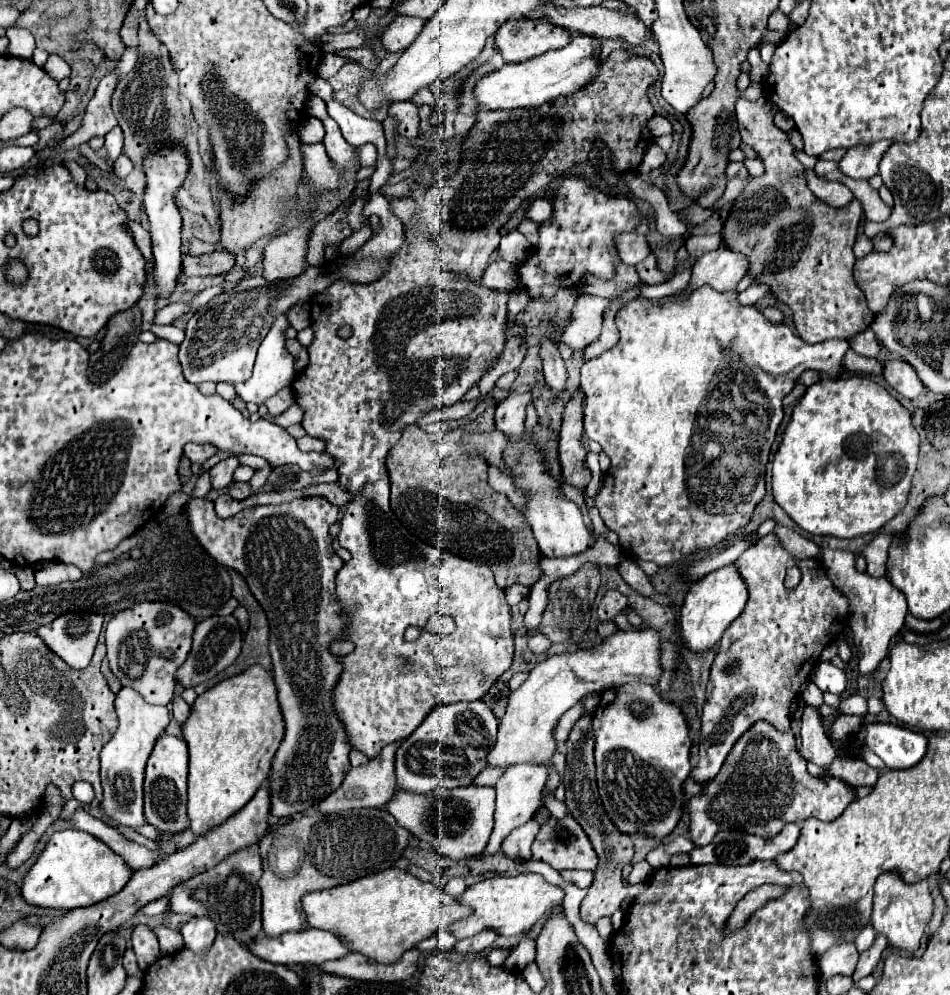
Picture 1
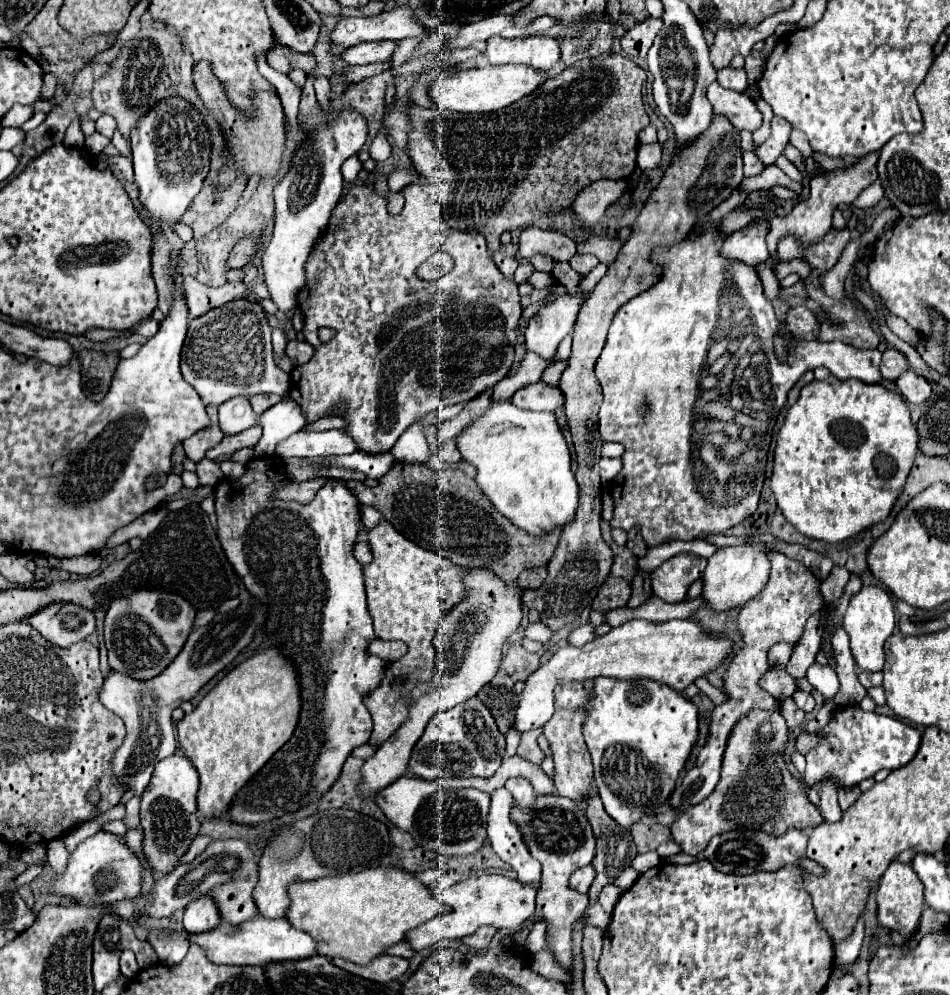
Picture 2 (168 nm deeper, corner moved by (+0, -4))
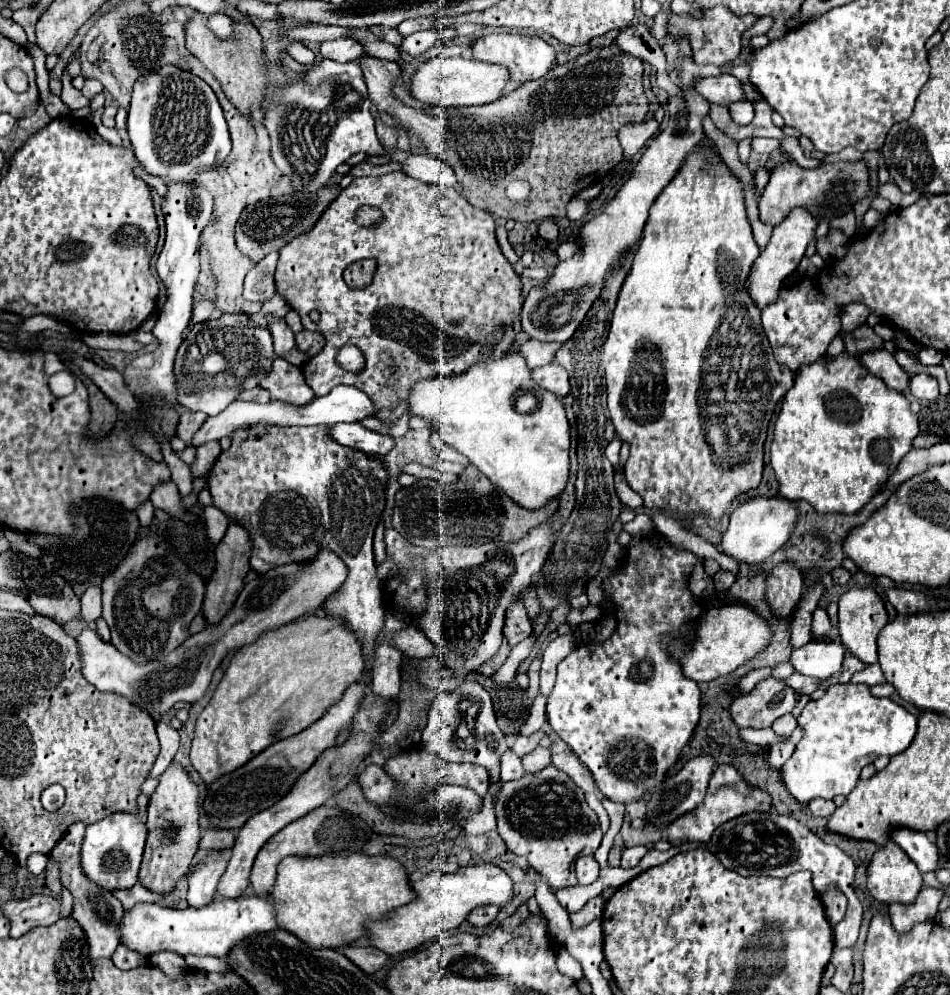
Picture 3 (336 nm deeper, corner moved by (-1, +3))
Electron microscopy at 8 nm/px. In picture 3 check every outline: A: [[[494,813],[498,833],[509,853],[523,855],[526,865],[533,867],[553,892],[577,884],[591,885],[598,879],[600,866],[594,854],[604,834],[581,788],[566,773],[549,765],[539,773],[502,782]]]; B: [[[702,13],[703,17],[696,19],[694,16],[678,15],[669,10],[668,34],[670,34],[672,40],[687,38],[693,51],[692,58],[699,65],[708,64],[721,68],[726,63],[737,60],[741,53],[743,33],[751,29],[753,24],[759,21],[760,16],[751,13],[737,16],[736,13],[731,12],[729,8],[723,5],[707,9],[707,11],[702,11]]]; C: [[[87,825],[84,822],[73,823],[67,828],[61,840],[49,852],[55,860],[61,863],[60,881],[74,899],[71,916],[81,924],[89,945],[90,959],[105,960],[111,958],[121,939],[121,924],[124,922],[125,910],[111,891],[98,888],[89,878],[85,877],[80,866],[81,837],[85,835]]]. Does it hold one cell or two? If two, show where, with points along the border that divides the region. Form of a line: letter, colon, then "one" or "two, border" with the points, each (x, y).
A: two, border (593, 855), (579, 856), (573, 862), (572, 873), (578, 883)
B: one
C: one

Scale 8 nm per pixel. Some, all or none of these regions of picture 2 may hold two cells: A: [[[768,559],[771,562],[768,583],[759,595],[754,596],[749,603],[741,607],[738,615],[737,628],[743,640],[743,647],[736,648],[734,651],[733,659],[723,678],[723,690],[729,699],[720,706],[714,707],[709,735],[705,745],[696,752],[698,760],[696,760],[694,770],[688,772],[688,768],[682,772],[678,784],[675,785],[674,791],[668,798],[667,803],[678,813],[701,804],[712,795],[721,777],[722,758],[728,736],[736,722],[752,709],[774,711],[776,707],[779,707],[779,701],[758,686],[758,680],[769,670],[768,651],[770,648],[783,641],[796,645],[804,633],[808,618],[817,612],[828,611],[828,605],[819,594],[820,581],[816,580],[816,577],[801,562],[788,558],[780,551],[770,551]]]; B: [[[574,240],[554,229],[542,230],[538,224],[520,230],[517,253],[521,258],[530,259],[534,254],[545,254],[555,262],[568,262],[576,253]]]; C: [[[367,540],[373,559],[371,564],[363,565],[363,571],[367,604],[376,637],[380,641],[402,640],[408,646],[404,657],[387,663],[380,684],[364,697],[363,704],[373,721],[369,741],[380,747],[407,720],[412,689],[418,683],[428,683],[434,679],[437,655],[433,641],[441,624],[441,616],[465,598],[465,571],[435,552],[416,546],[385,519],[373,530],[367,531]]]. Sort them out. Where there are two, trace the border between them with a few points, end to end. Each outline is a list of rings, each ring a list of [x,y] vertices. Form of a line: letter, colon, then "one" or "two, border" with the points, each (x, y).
A: one
B: one
C: one

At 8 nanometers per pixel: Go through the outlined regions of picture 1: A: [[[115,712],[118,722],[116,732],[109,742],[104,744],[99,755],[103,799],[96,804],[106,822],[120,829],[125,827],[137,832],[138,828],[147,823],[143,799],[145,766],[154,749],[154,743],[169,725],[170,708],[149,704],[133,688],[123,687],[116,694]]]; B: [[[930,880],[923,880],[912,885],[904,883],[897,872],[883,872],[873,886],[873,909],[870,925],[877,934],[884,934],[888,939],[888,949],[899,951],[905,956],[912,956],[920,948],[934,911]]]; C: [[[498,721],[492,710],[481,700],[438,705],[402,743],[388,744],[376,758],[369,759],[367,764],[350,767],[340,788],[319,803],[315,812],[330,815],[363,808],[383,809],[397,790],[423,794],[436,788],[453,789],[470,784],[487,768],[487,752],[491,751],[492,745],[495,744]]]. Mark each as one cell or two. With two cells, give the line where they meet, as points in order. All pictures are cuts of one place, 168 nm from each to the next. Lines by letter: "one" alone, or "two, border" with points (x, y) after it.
A: one
B: one
C: two, border (401, 743), (396, 748), (394, 754), (394, 777), (397, 789)

